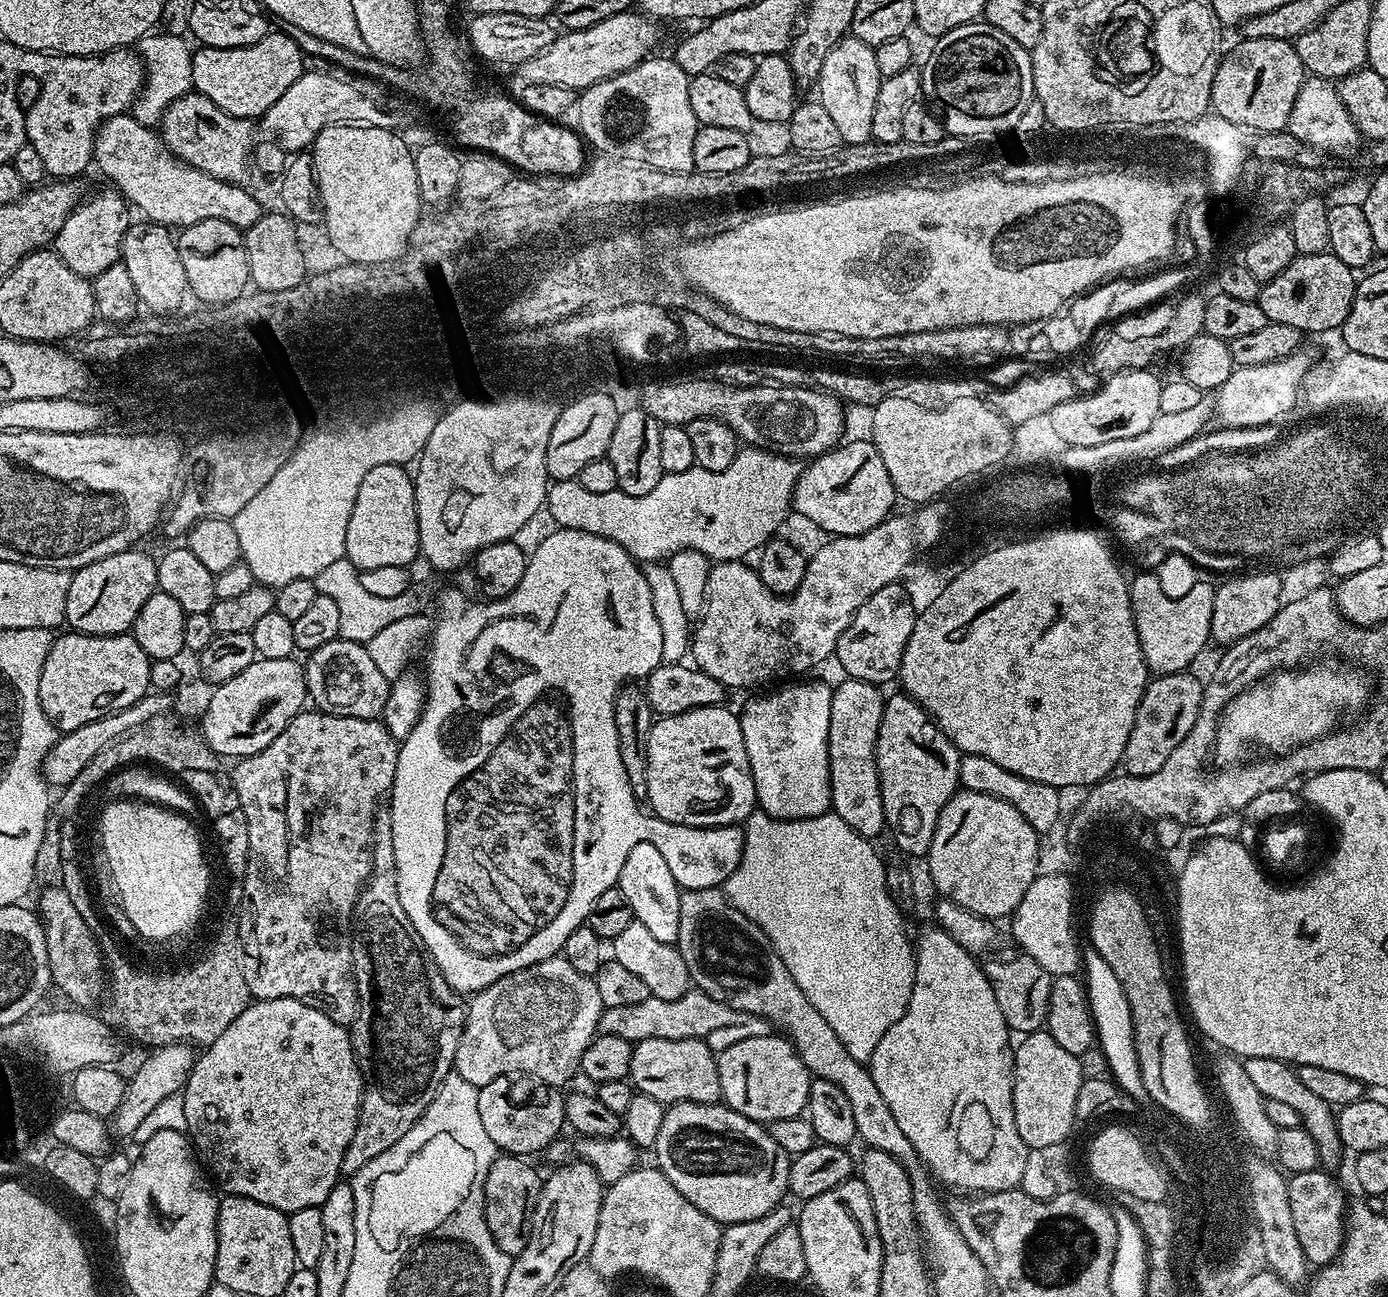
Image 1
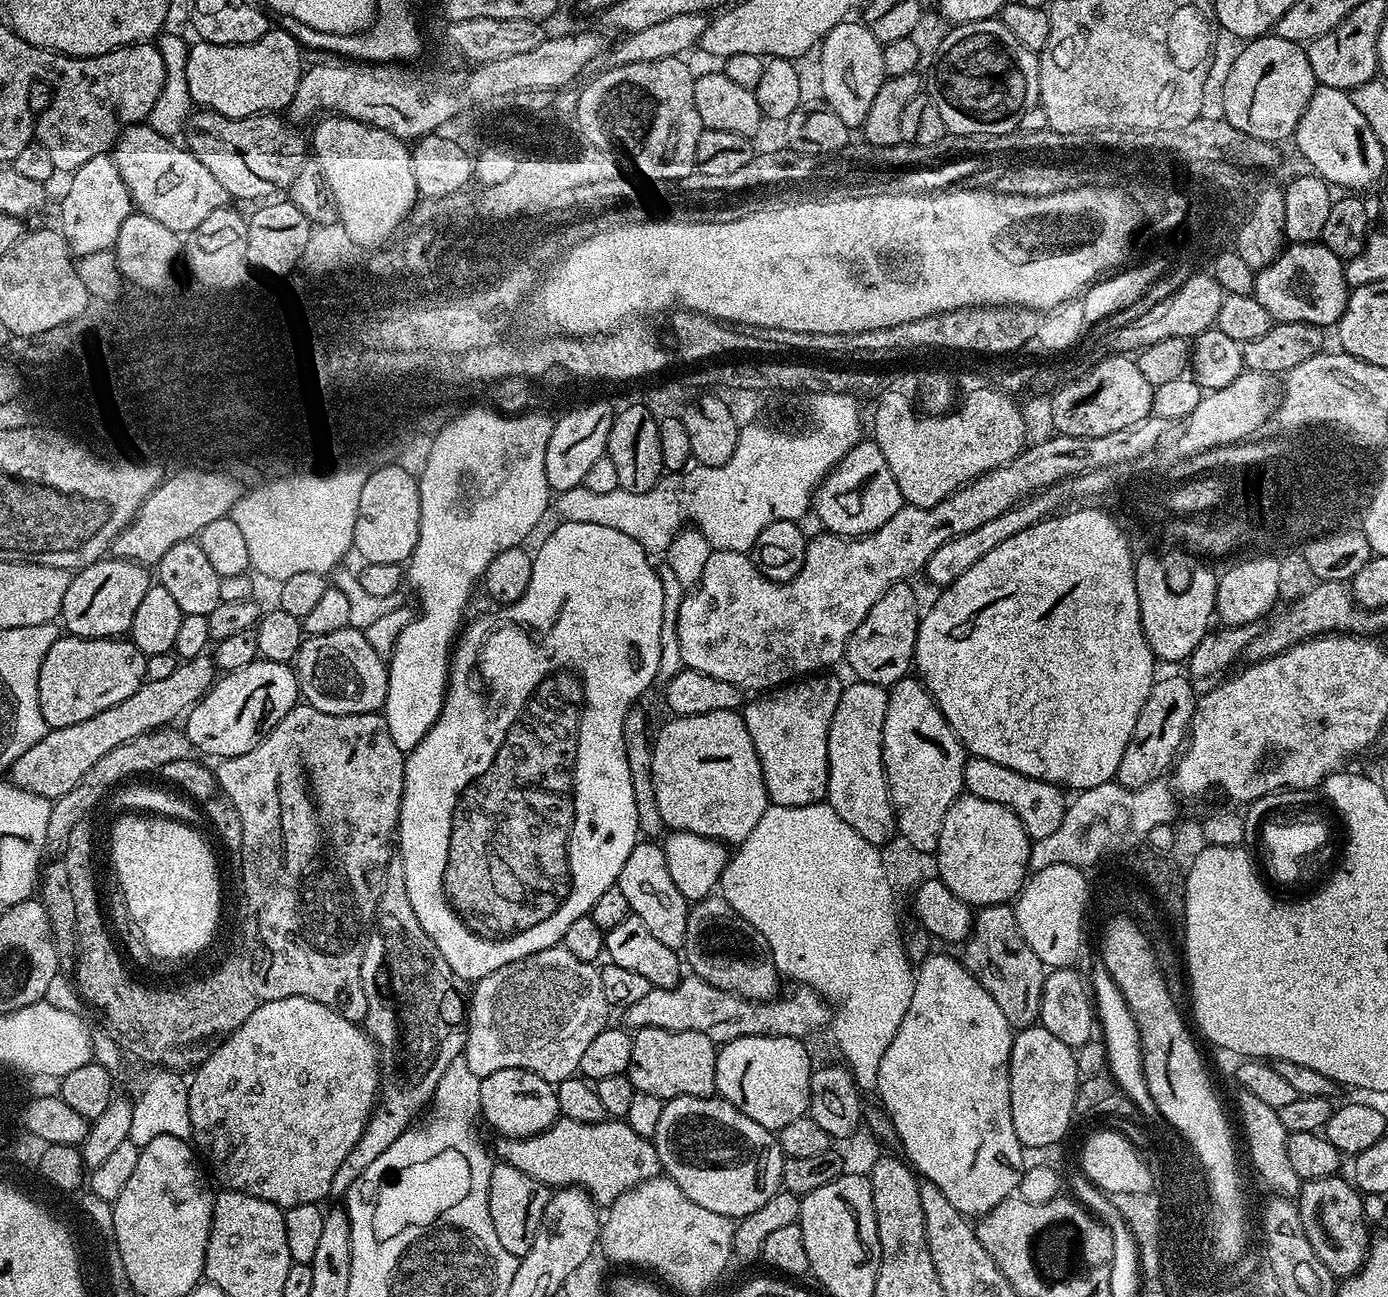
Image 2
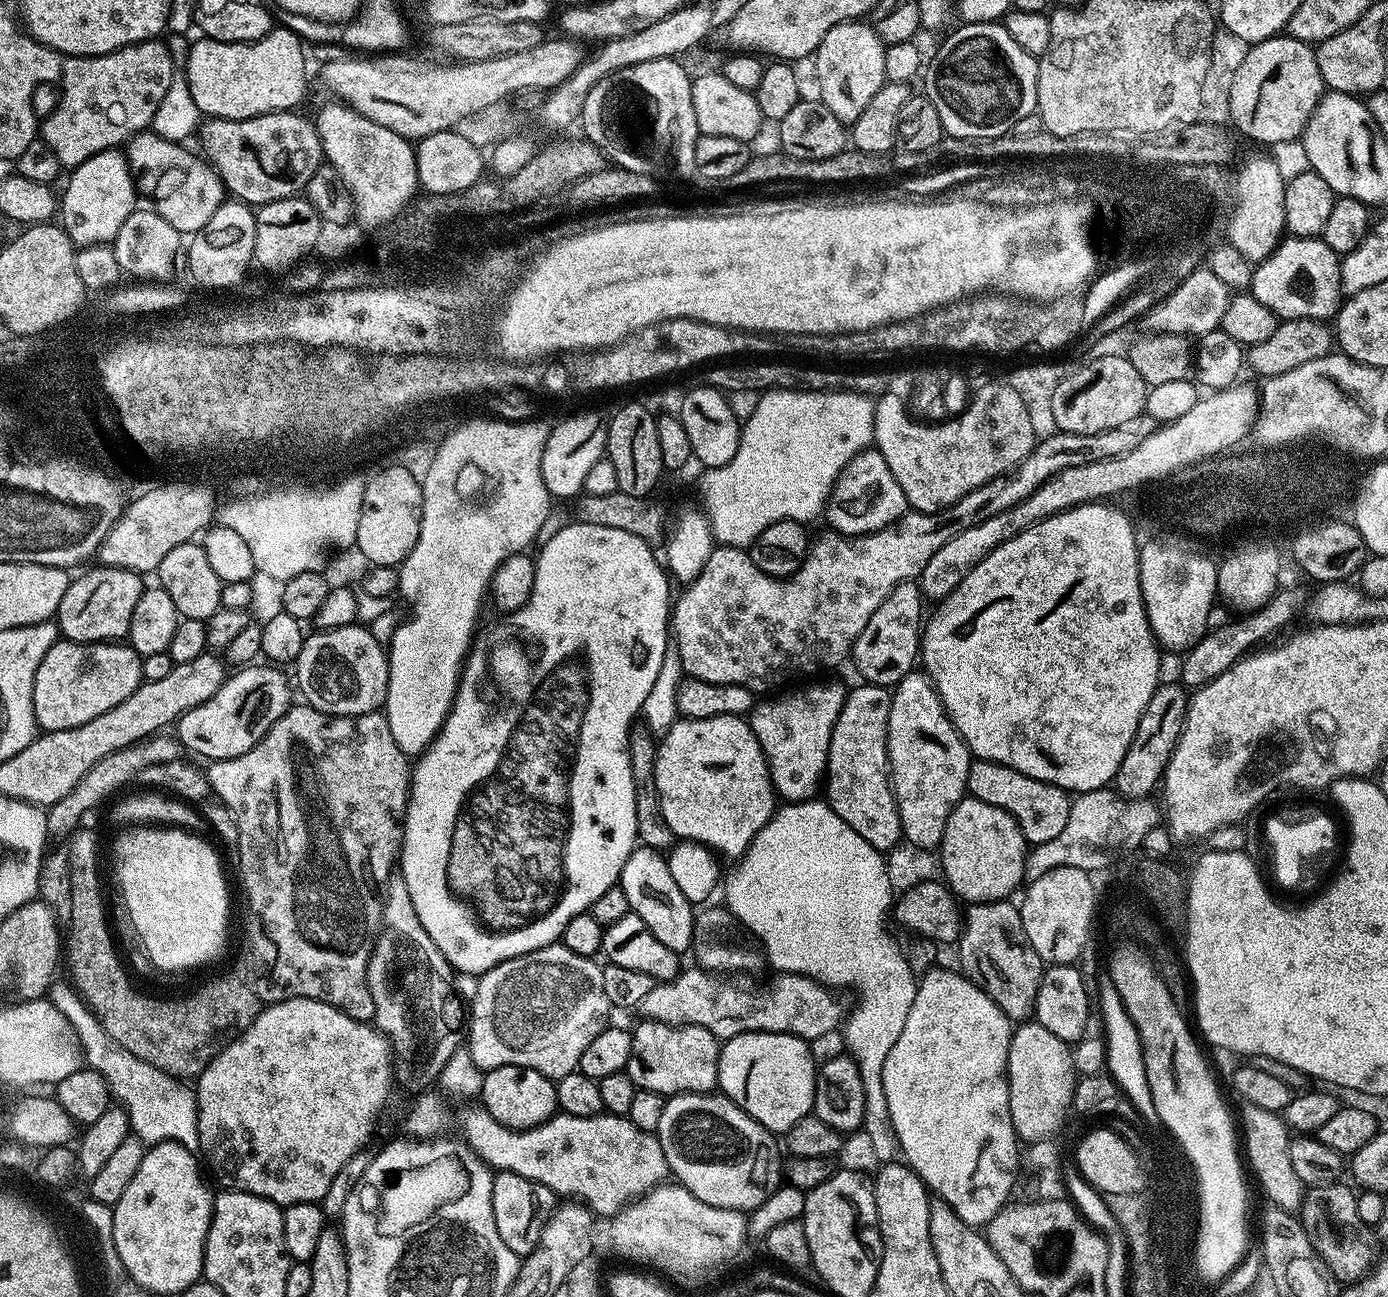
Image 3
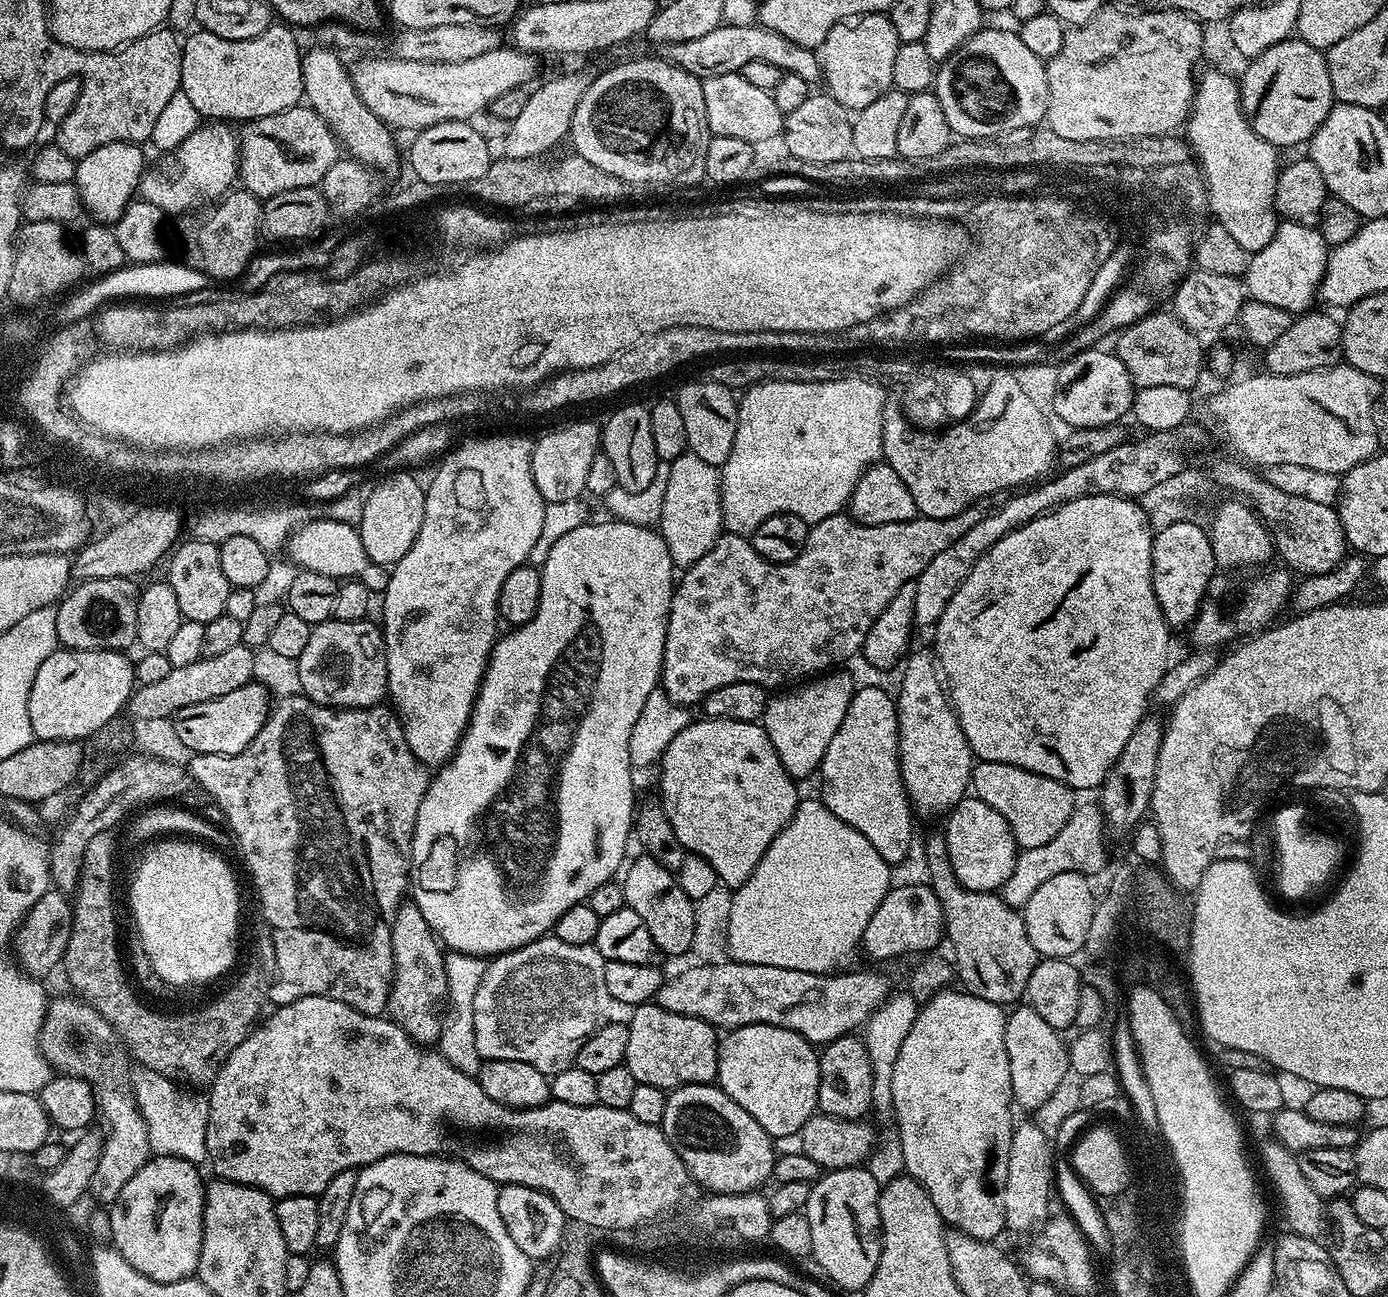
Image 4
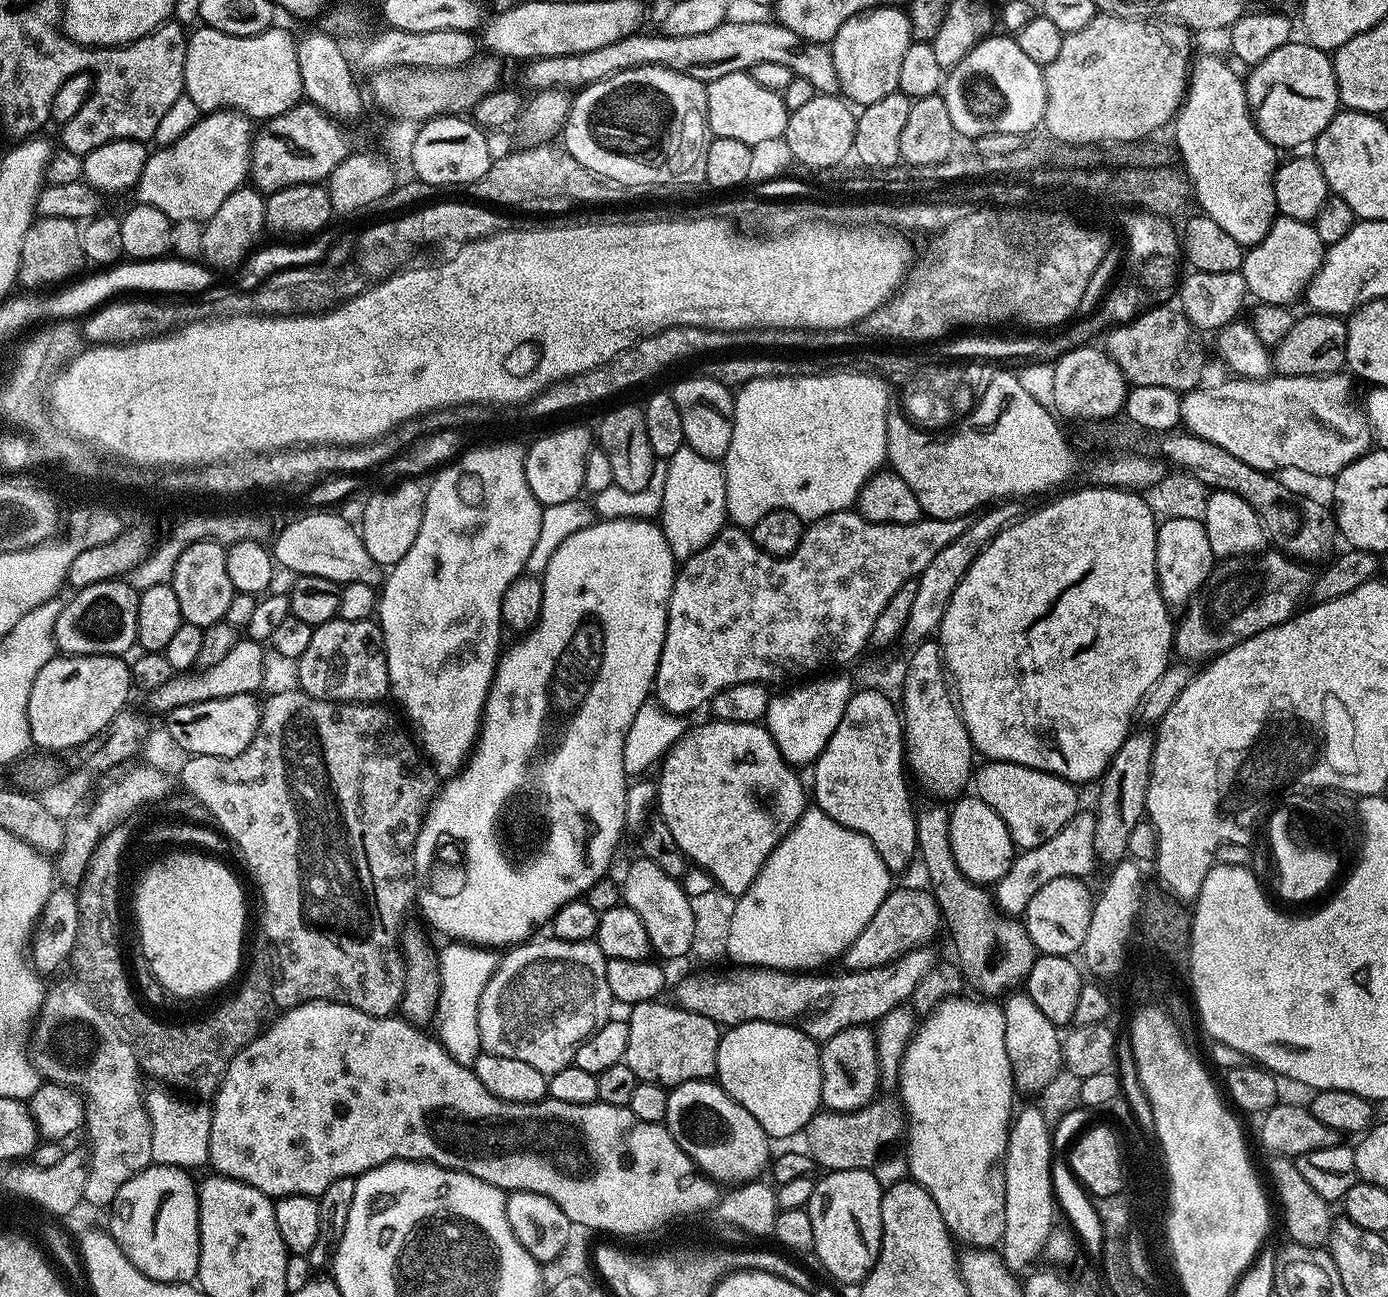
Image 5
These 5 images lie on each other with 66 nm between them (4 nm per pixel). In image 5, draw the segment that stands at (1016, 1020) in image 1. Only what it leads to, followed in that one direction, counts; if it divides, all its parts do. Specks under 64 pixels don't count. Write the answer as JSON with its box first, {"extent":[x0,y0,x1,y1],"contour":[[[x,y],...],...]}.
{"extent":[916,804,1037,998],"contour":[[[932,804],[929,808],[919,809],[916,812],[916,850],[918,860],[925,864],[929,875],[928,888],[940,907],[940,914],[945,925],[952,927],[956,935],[956,946],[960,950],[959,967],[965,977],[972,980],[985,992],[985,997],[996,998],[1017,986],[1023,985],[1028,979],[1030,970],[1037,958],[1037,950],[1032,945],[1032,939],[1024,929],[1019,919],[1008,917],[1001,913],[994,903],[987,887],[974,883],[962,870],[958,868],[958,862],[954,860],[954,846],[950,846],[950,818],[949,809],[940,804]]]}

